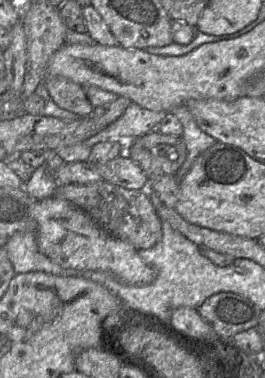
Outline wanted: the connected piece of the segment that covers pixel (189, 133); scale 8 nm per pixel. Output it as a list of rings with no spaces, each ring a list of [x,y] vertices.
[[[185,105],[170,113],[173,113],[181,122],[183,126],[182,138],[187,146],[187,157],[177,173],[180,181],[190,171],[195,159],[213,146],[217,140],[200,129],[192,113]]]

